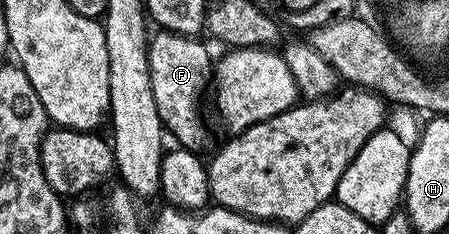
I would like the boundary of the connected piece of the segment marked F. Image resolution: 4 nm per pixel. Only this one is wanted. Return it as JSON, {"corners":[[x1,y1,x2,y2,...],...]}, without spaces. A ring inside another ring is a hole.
{"corners":[[156,31,147,45,149,58,149,82,153,82,153,98,157,102,157,114,161,114,161,122,168,133,175,135,174,143,188,150,199,150,207,140,207,124,203,121,203,112,199,109,199,99,203,91,208,91,209,81,213,76,213,56,207,53,202,39,193,36,182,36,176,32]]}

